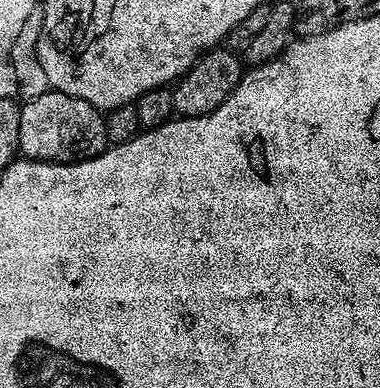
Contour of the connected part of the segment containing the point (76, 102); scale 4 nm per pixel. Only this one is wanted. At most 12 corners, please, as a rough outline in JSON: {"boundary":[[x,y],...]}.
{"boundary":[[50,91],[20,106],[31,161],[87,161],[110,144],[105,113]]}

